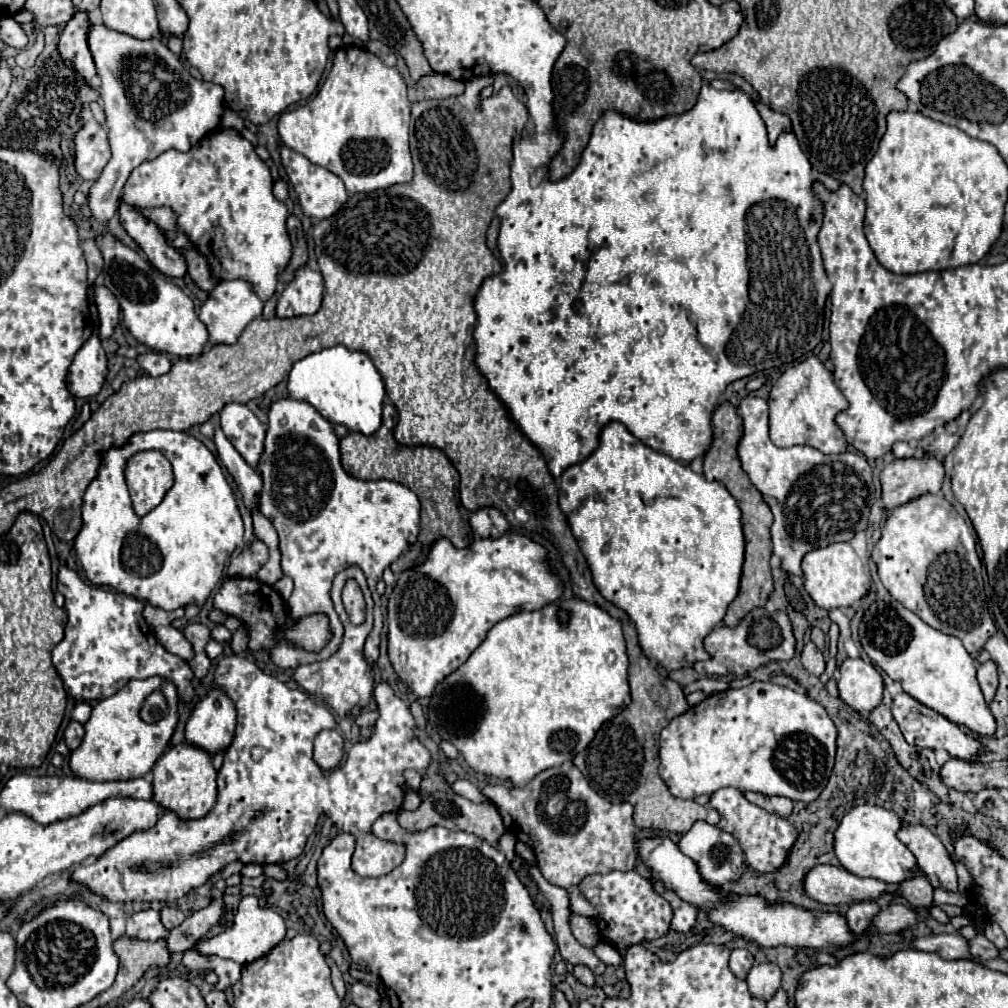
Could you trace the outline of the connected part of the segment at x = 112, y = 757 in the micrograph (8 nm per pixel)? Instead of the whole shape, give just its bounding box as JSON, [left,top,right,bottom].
[70,676,180,782]

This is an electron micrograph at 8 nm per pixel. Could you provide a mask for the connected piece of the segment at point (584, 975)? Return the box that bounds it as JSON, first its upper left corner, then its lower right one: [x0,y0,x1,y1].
[574,964,596,986]

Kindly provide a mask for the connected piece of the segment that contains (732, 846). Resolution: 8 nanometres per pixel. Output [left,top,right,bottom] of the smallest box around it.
[678,822,744,888]

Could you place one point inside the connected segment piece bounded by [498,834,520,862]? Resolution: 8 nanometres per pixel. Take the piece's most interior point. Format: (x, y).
(507, 842)

